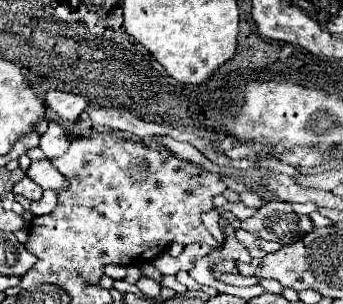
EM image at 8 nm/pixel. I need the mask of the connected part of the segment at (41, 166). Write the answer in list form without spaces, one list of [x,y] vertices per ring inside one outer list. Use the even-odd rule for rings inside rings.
[[[49,159],[43,161],[33,161],[27,175],[39,183],[43,189],[51,189],[51,191],[61,191],[67,187],[67,181],[57,173],[57,169],[51,167]]]

